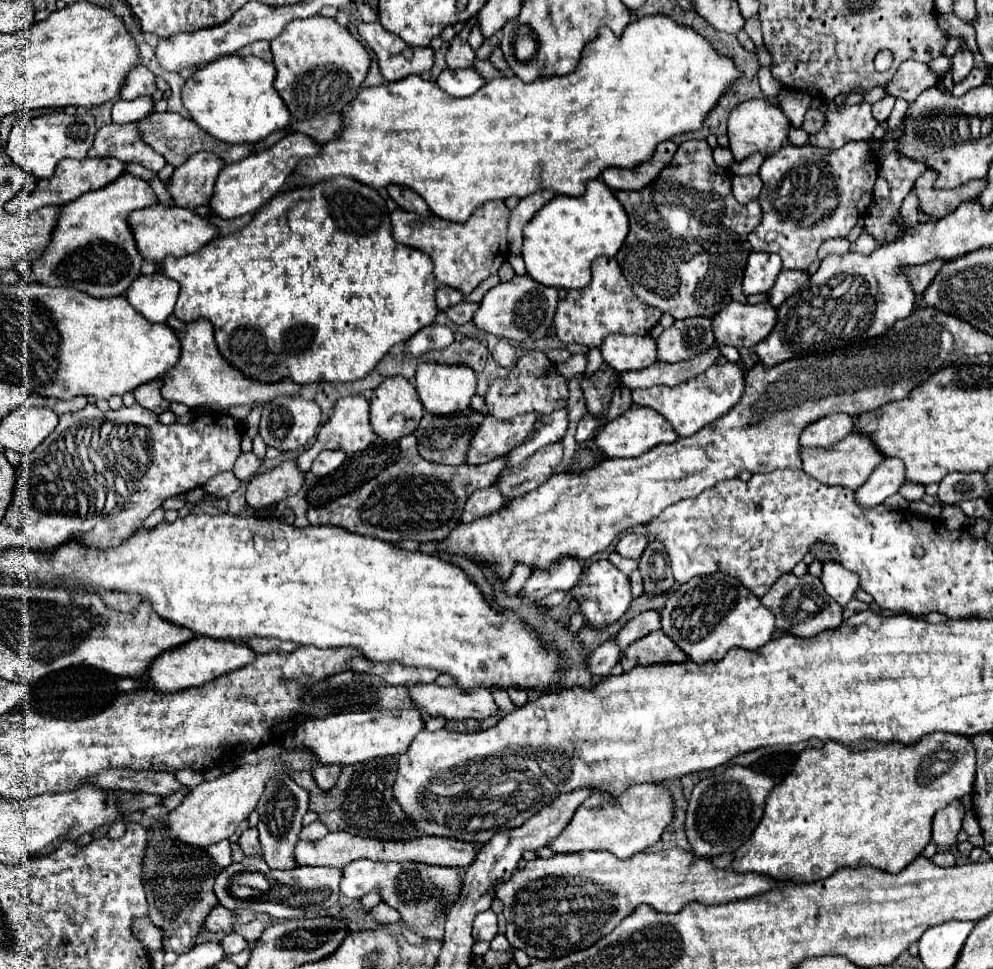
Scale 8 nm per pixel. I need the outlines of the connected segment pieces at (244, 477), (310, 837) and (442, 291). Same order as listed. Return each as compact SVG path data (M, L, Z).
M249 451L249 453L241 453L235 461L235 467L233 467L233 473L241 479L241 481L249 481L257 471L259 471L259 465L261 465L261 459Z
M315 821L315 823L307 825L307 827L303 827L301 837L303 837L305 841L315 841L315 839L321 839L325 833L327 833L327 829L325 829L319 821Z
M437 285L437 307L441 309L441 311L445 311L445 309L449 309L449 307L453 307L453 305L457 305L457 303L461 303L463 301L463 293L461 291L457 291L457 289L453 289L453 287L447 287L447 285Z

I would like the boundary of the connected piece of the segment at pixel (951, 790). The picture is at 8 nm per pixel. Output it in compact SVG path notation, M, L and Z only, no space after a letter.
M929 735L929 737L923 737L917 745L911 745L911 747L903 747L903 745L897 745L897 743L883 745L883 743L877 743L877 741L865 741L861 745L845 747L845 745L839 745L835 741L829 741L821 749L805 749L799 755L793 771L769 793L761 823L753 831L751 839L735 851L733 869L735 871L743 871L743 873L745 871L763 873L763 875L771 875L771 877L775 877L779 881L793 881L793 883L819 881L819 879L825 879L825 877L833 875L837 869L843 869L843 867L851 867L853 869L853 867L871 865L871 867L883 869L887 873L899 873L915 857L919 857L921 851L931 841L929 837L931 837L931 819L933 819L933 815L939 809L945 809L949 803L961 801L965 795L971 793L973 781L975 781L975 773L977 773L977 757L975 757L973 743L971 743L969 737L957 737L957 735Z

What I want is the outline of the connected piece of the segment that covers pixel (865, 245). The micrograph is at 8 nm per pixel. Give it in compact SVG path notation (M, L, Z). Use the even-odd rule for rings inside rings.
M863 229L863 233L859 235L859 239L851 245L851 251L857 251L857 253L863 253L863 255L867 255L867 253L873 253L877 247L881 247L881 245L885 245L885 243L881 243L881 241L877 241L877 239L873 239L873 237L869 237L869 233Z

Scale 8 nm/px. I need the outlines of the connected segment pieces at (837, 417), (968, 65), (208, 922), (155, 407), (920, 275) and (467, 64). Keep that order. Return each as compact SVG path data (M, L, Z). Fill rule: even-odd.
M835 413L829 417L823 417L821 421L809 425L801 433L801 447L825 447L835 445L837 441L845 439L849 433L853 433L855 423L853 417L845 413Z
M963 45L955 55L953 55L953 81L959 83L965 79L965 75L969 75L973 69L973 53Z
M217 905L205 919L205 929L211 931L211 933L217 933L217 931L227 931L231 927L235 927L237 923L237 911L231 911L231 909L225 909L223 905Z
M155 379L155 381L151 381L151 383L147 383L147 385L141 385L141 387L137 387L135 391L133 391L133 395L135 395L135 401L141 405L141 407L145 407L145 409L149 409L149 411L153 411L153 413L163 413L163 411L167 411L169 409L169 401L165 401L163 397L161 397L161 379Z
M937 259L937 261L925 263L925 265L905 267L905 269L903 269L903 273L905 273L905 277L907 277L907 281L909 281L911 289L913 289L917 295L921 295L921 293L929 287L929 283L933 281L933 277L935 277L935 275L937 275L937 271L941 269L941 265L943 265L943 261L941 261L941 259Z
M453 39L447 51L447 67L449 69L471 69L473 65L475 65L475 51L469 47L469 43Z

